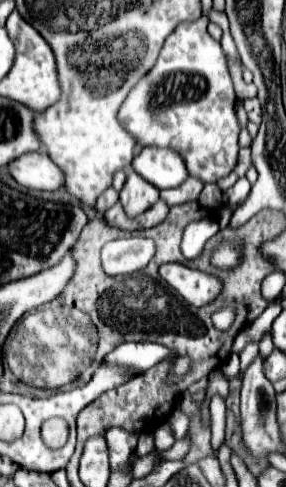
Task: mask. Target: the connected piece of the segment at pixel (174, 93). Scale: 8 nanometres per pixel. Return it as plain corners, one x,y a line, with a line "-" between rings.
207,18
179,24
177,30
167,36
163,50
157,58
157,64
131,90
131,94
125,98
119,110
119,120
123,122
125,130
135,134
141,146
177,148
179,154
183,154
183,160
187,162
189,176
195,176
205,184
217,182
219,178
227,176
235,168
239,156
239,118
235,114
237,96
229,74
227,56
221,44
209,36
207,24
209,24

